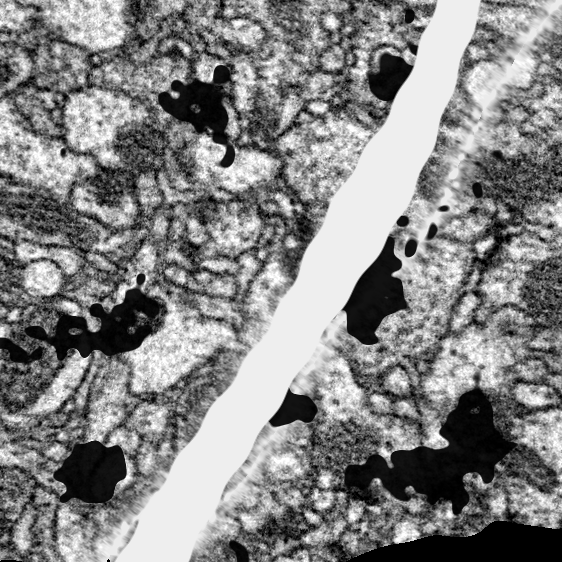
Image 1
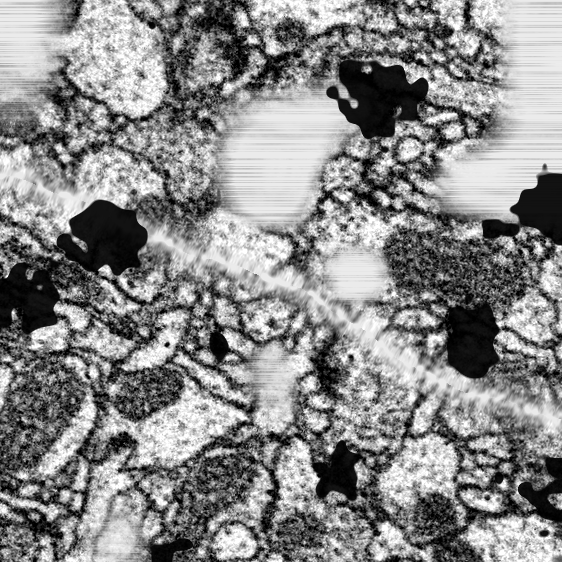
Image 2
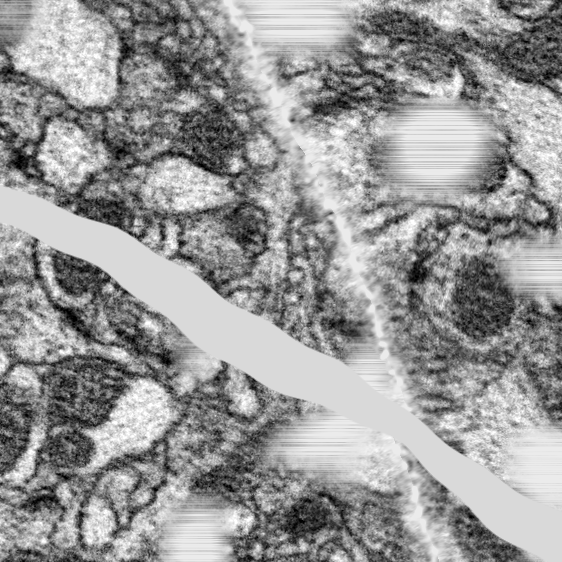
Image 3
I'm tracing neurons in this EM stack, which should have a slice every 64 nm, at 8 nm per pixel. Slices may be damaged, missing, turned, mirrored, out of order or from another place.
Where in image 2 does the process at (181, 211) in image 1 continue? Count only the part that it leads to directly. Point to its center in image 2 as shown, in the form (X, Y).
(226, 314)

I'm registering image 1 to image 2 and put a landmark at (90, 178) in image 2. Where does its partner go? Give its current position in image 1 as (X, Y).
(76, 120)

